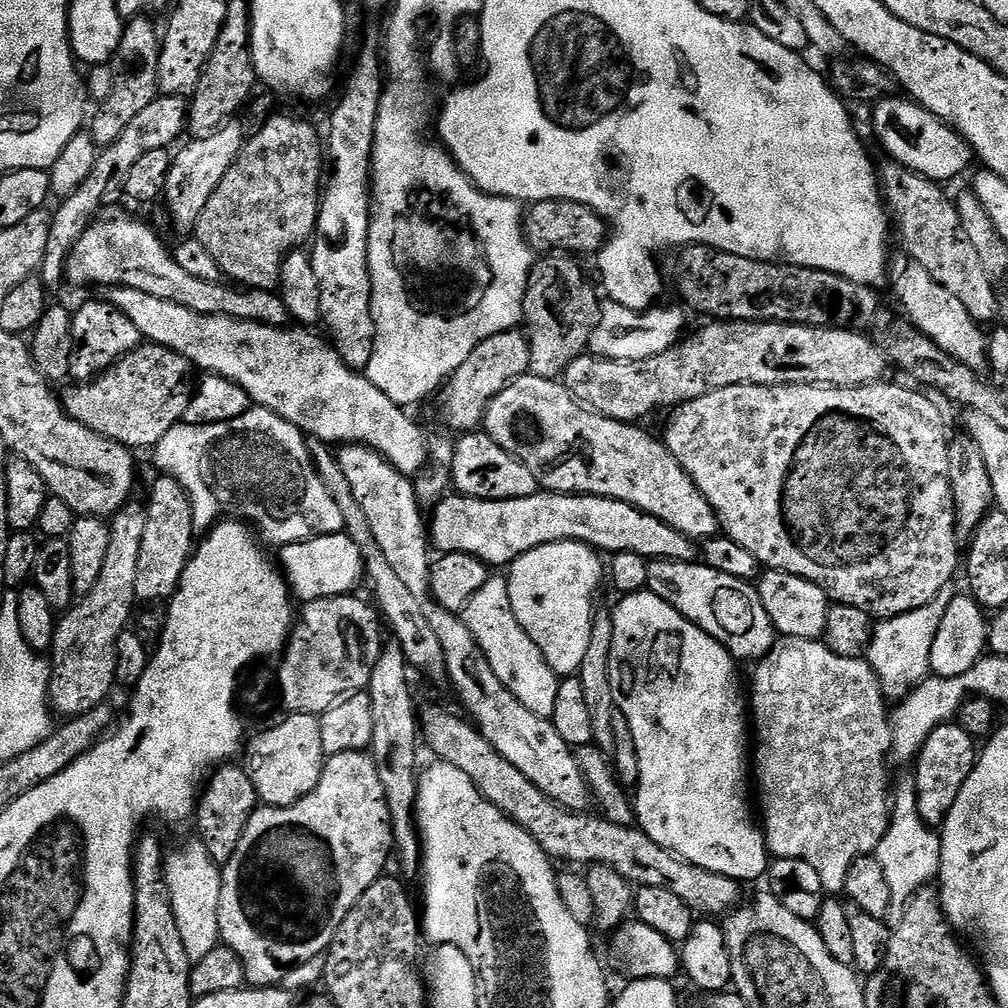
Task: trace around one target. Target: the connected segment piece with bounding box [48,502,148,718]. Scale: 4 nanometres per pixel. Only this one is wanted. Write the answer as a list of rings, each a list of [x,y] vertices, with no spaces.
[[[136,503],[125,504],[111,517],[108,526],[110,554],[106,554],[106,566],[102,566],[102,574],[94,590],[79,597],[56,621],[56,633],[50,649],[52,677],[48,683],[48,698],[51,707],[59,715],[61,712],[61,717],[81,716],[94,710],[105,703],[112,688],[117,687],[118,638],[129,627],[138,604],[135,594],[138,554],[141,553],[148,514],[143,503]]]

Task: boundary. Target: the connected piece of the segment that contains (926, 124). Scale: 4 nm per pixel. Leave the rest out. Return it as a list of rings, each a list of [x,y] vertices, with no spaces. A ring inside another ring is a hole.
[[[889,95],[875,105],[876,136],[895,163],[937,182],[952,180],[974,164],[972,147],[956,133],[956,129],[929,112],[924,105],[896,95]]]

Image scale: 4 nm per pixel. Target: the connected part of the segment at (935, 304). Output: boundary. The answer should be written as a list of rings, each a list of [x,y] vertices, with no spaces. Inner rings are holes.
[[[907,254],[893,255],[888,266],[888,280],[892,284],[892,292],[896,295],[896,300],[900,303],[903,315],[923,335],[928,336],[939,347],[950,354],[960,363],[975,369],[983,370],[988,368],[990,361],[988,358],[989,337],[980,321],[972,317],[946,290],[946,286],[941,286],[939,282],[934,282],[926,270],[922,270],[922,265],[914,262],[914,258]]]

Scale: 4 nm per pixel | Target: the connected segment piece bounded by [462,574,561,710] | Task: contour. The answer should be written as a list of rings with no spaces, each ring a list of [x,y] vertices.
[[[489,575],[486,586],[474,594],[464,609],[462,619],[470,626],[478,646],[482,646],[494,674],[502,678],[502,682],[515,694],[518,702],[522,702],[522,706],[533,710],[550,710],[554,706],[561,677],[546,662],[542,650],[530,642],[530,634],[518,626],[518,618],[514,618],[514,610],[510,606],[508,581],[503,575]]]

